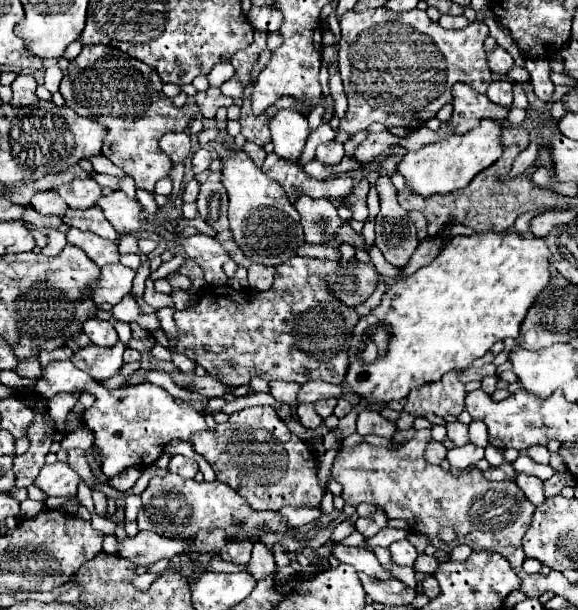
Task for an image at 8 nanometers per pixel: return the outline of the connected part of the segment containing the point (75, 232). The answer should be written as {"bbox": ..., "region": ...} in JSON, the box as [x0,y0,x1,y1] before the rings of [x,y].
{"bbox":[67,228,119,266],"region":[[[69,228],[67,232],[67,242],[81,248],[97,266],[105,266],[111,262],[119,262],[119,252],[117,244],[111,240],[105,240],[93,232],[79,230],[79,228]]]}

